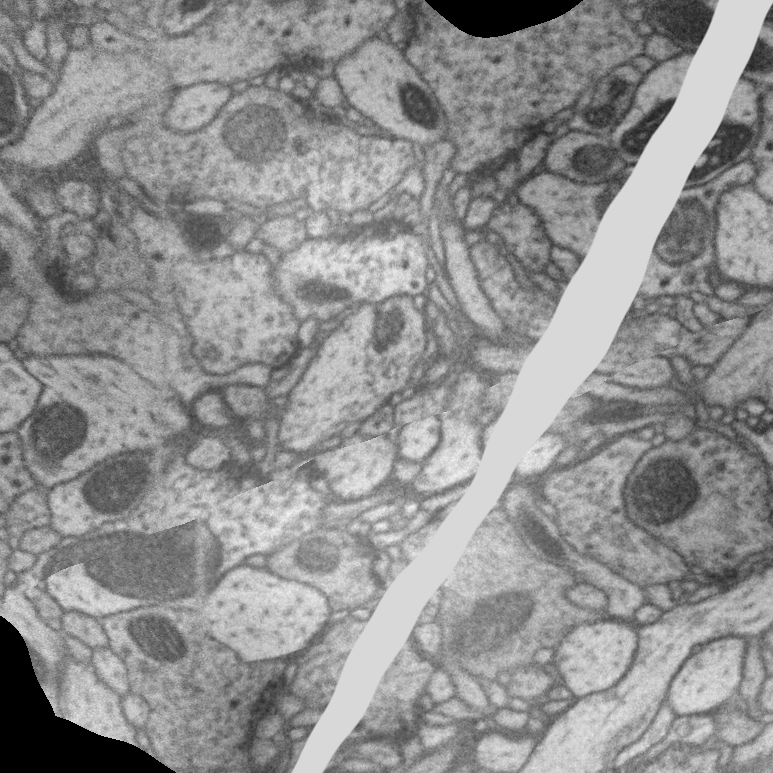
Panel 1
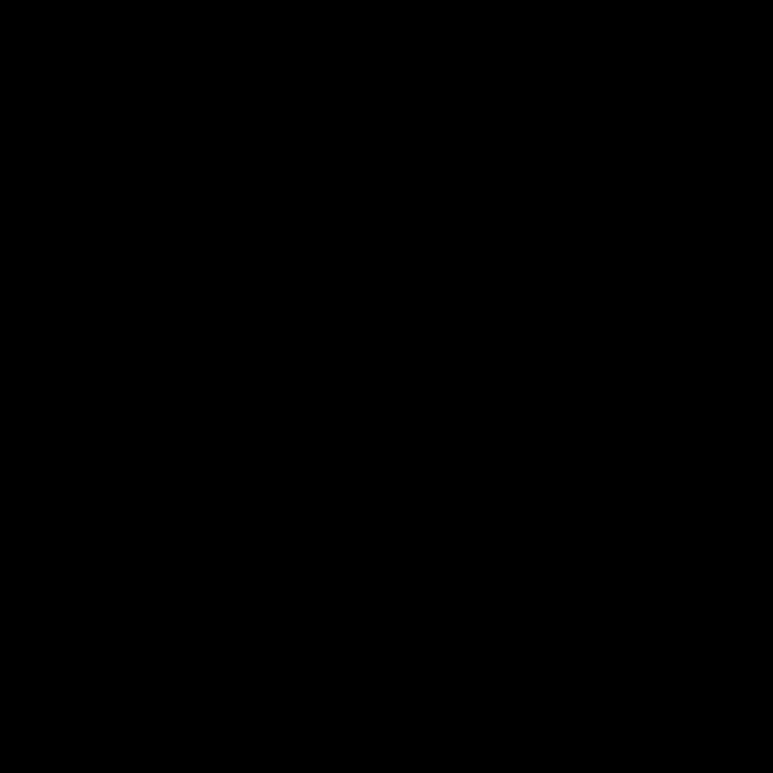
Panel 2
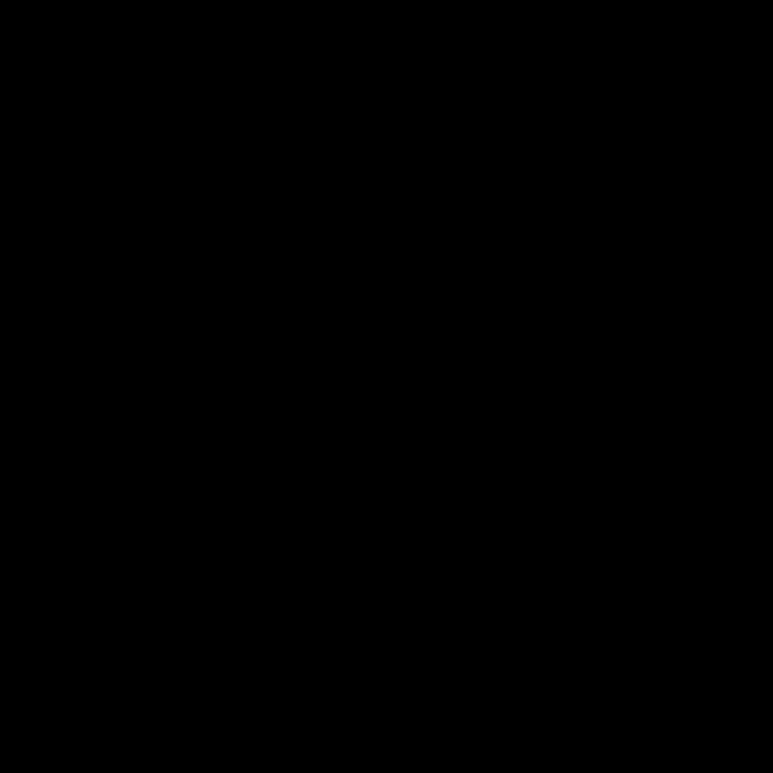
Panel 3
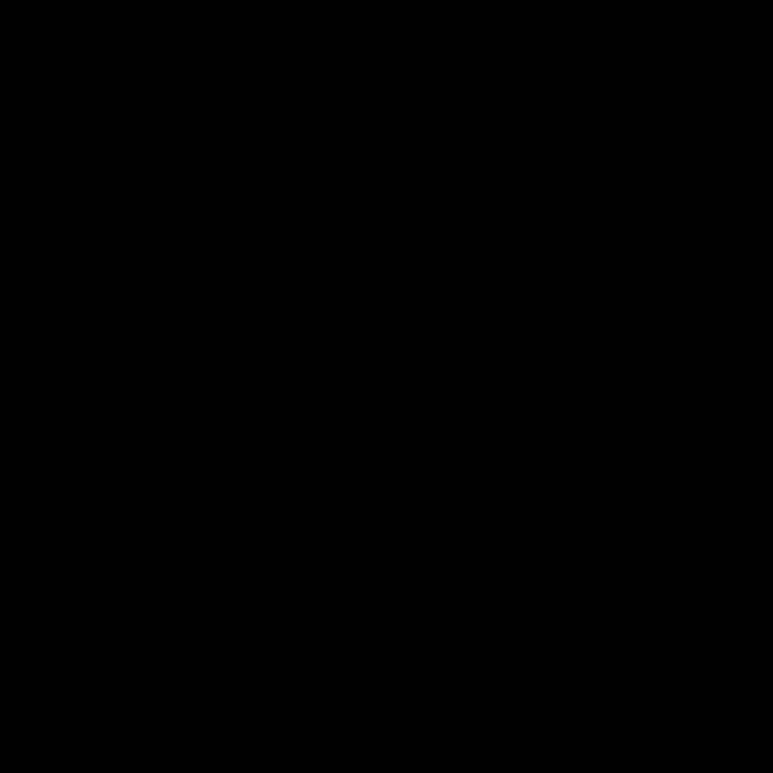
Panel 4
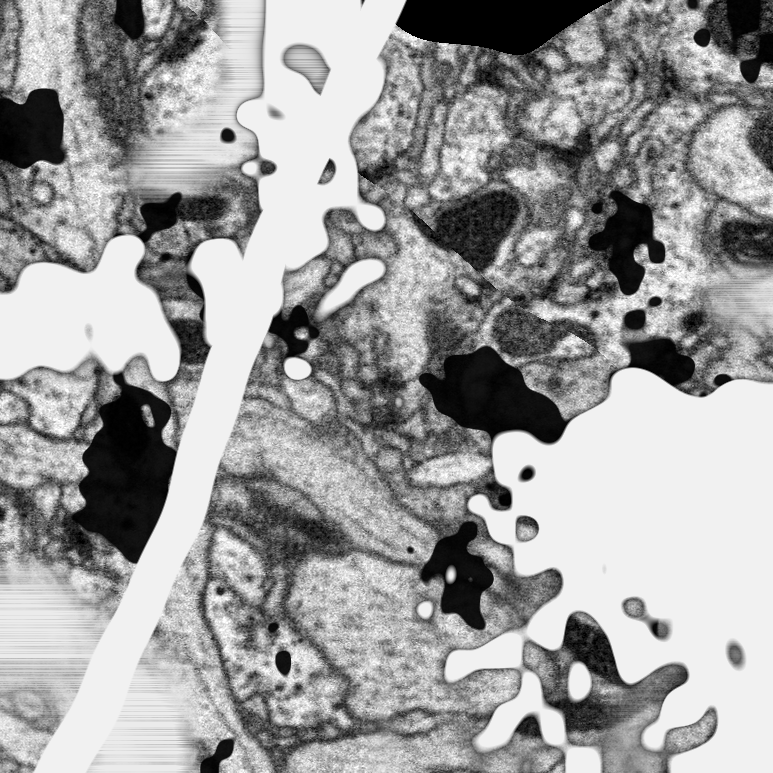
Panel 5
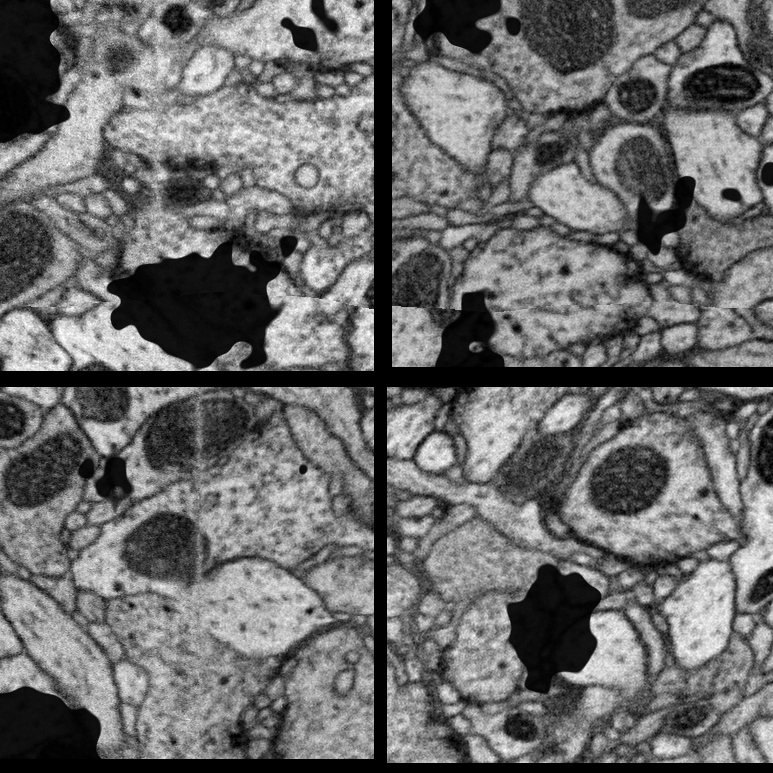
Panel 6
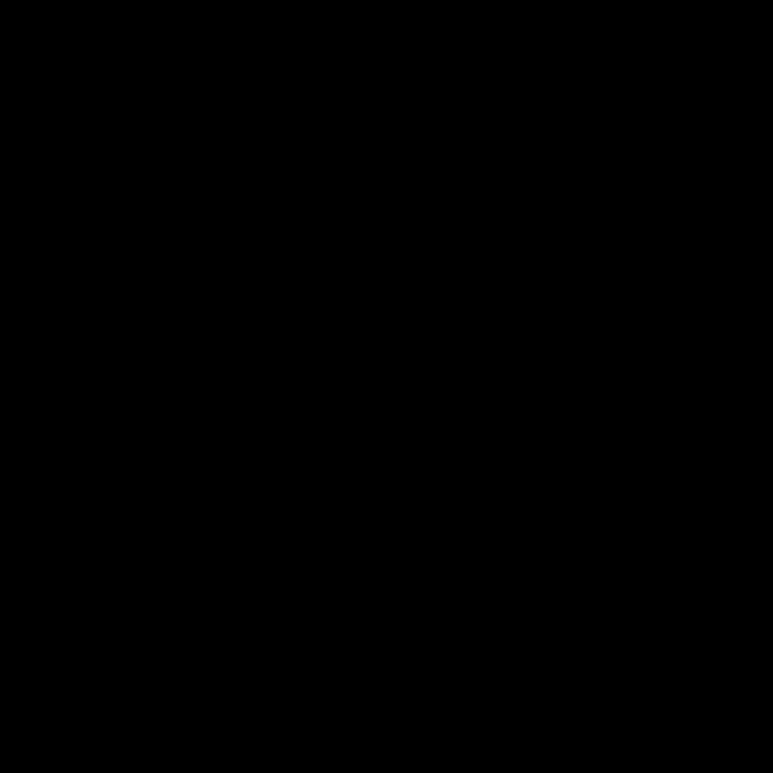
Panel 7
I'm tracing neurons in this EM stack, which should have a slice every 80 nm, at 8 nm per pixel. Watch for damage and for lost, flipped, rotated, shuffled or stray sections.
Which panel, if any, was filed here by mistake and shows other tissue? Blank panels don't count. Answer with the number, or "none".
5

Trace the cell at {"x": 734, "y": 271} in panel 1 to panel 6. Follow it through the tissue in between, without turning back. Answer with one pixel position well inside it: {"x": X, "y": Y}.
{"x": 720, "y": 164}

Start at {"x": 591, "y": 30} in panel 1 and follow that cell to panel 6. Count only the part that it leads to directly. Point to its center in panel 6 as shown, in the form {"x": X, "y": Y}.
{"x": 563, "y": 17}

